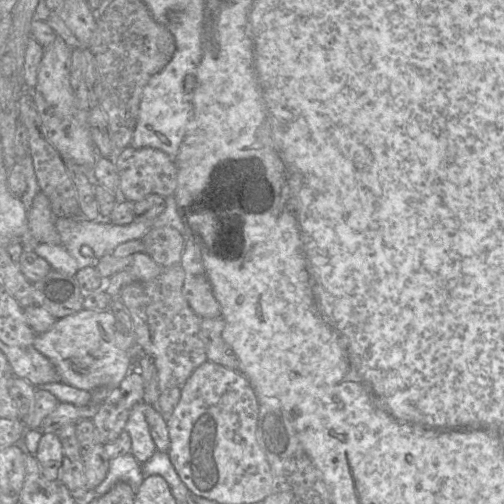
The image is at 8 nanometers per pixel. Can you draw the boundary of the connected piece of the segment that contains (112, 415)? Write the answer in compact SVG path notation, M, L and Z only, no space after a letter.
M131 370L118 386L110 388L108 396L98 405L91 418L103 445L114 441L125 430L131 409L143 401L144 393L144 379L139 371Z

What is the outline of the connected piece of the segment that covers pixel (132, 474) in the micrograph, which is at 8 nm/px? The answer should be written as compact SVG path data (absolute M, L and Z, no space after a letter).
M132 453L110 459L109 470L104 481L92 489L91 496L102 496L107 493L118 481L126 482L134 492L142 484L144 475L142 465L135 459Z

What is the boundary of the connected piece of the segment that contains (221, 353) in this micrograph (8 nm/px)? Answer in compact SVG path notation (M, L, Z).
M222 317L201 319L201 339L207 360L238 371L238 360L224 339Z

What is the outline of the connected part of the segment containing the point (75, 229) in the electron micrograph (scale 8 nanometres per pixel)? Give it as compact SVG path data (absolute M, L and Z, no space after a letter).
M174 195L165 199L164 211L155 219L136 216L128 225L115 225L109 219L89 221L84 217L56 217L55 227L60 235L60 245L35 244L33 251L44 258L52 269L74 276L84 267L95 266L96 263L111 253L118 245L132 240L141 240L155 227L169 226L186 236L186 227L181 213L178 210Z

